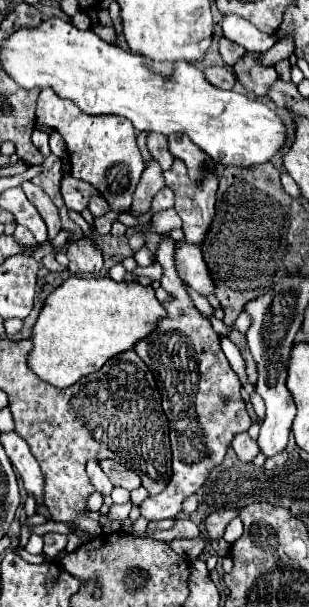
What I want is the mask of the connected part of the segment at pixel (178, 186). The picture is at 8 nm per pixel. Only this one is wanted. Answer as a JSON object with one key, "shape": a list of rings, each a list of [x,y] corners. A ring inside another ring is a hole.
{"shape":[[[174,161],[172,169],[164,171],[164,177],[166,185],[176,195],[174,209],[184,221],[182,229],[186,241],[202,245],[216,213],[216,191],[218,191],[216,169],[212,169],[200,185],[192,185],[192,181],[188,181],[188,169],[184,169],[184,163]]]}

